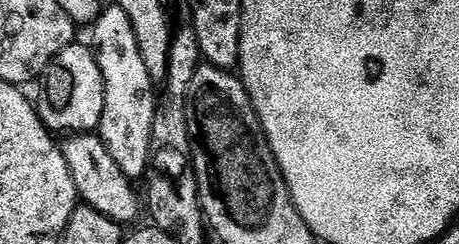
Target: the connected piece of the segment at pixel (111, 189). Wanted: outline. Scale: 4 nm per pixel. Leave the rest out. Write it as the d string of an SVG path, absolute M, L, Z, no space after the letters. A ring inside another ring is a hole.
M98 133L73 134L64 137L61 142L65 164L69 164L69 176L73 176L73 184L77 188L82 205L97 208L105 216L115 222L128 224L141 214L141 194L135 191L136 183L117 168L113 156L109 156L109 148L99 138Z

